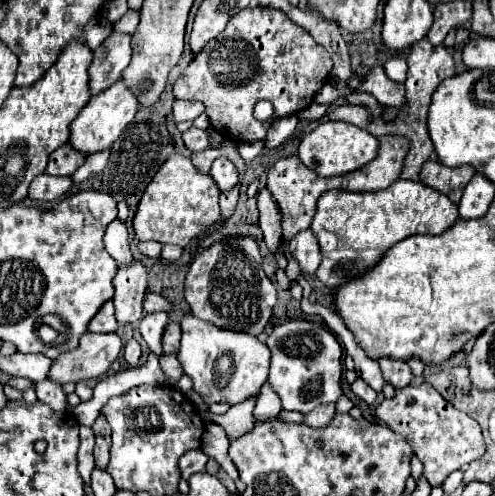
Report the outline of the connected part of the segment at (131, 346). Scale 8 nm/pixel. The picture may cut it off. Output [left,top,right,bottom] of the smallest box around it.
[125,338,141,366]

